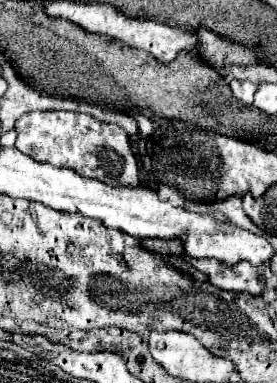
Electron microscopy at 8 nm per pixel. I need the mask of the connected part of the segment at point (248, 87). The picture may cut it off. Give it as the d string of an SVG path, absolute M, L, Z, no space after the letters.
M230 82L232 90L234 90L234 96L242 102L242 104L252 104L252 96L254 96L254 90L256 86L252 82Z

